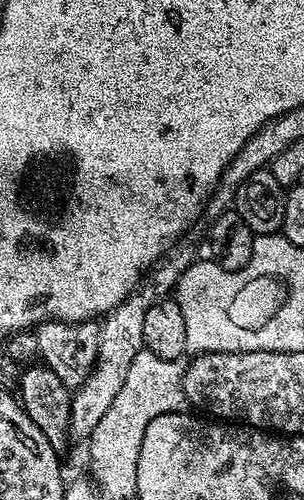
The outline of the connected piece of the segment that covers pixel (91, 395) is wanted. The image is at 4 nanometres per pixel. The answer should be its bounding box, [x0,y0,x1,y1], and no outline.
[70,243,195,435]

